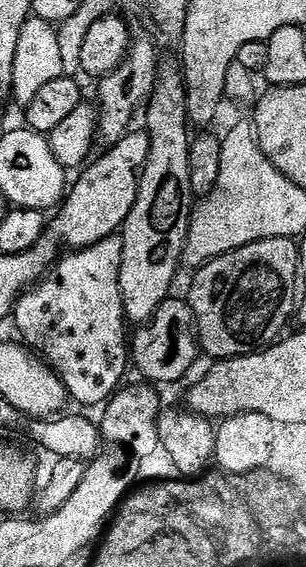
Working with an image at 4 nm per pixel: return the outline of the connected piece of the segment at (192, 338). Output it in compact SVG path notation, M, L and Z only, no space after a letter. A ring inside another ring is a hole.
M170 296L158 308L158 312L149 322L143 323L140 330L130 338L130 362L141 374L141 379L152 384L176 382L188 374L188 369L196 362L198 355L198 335L196 318L192 308L183 297Z

